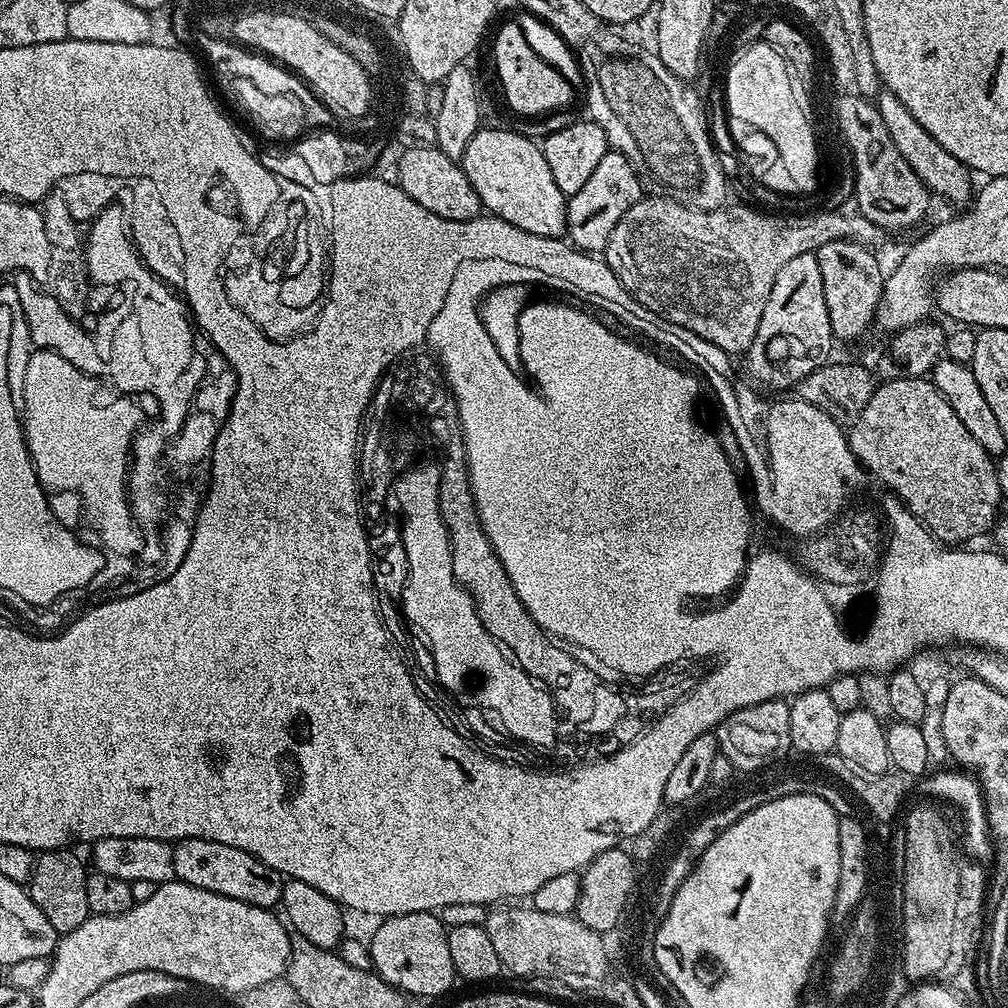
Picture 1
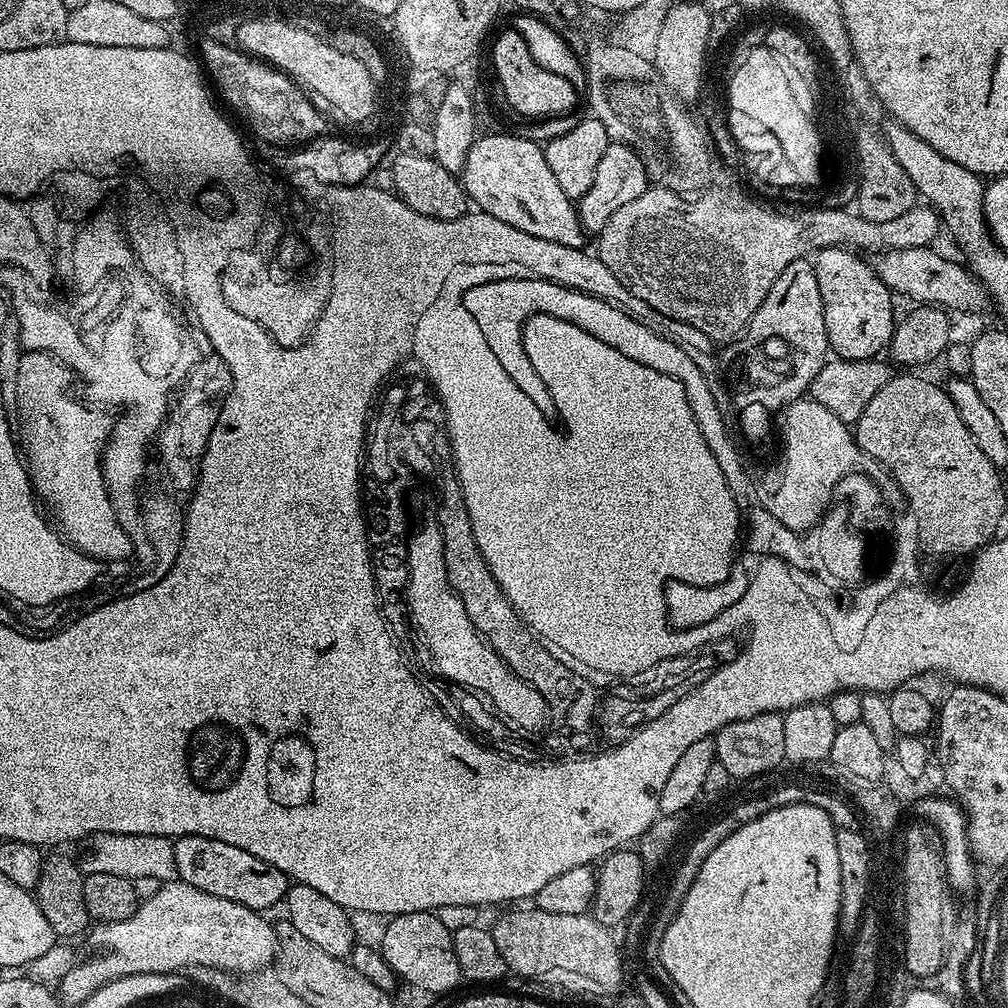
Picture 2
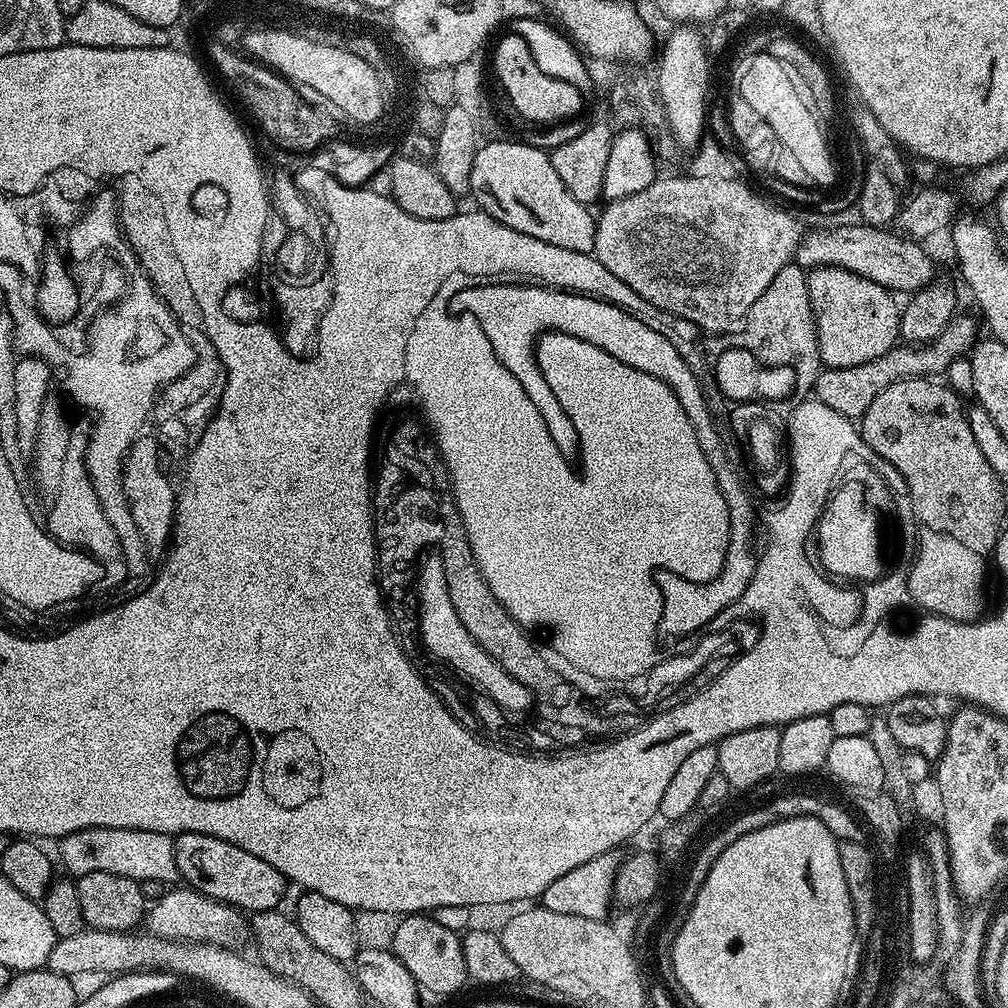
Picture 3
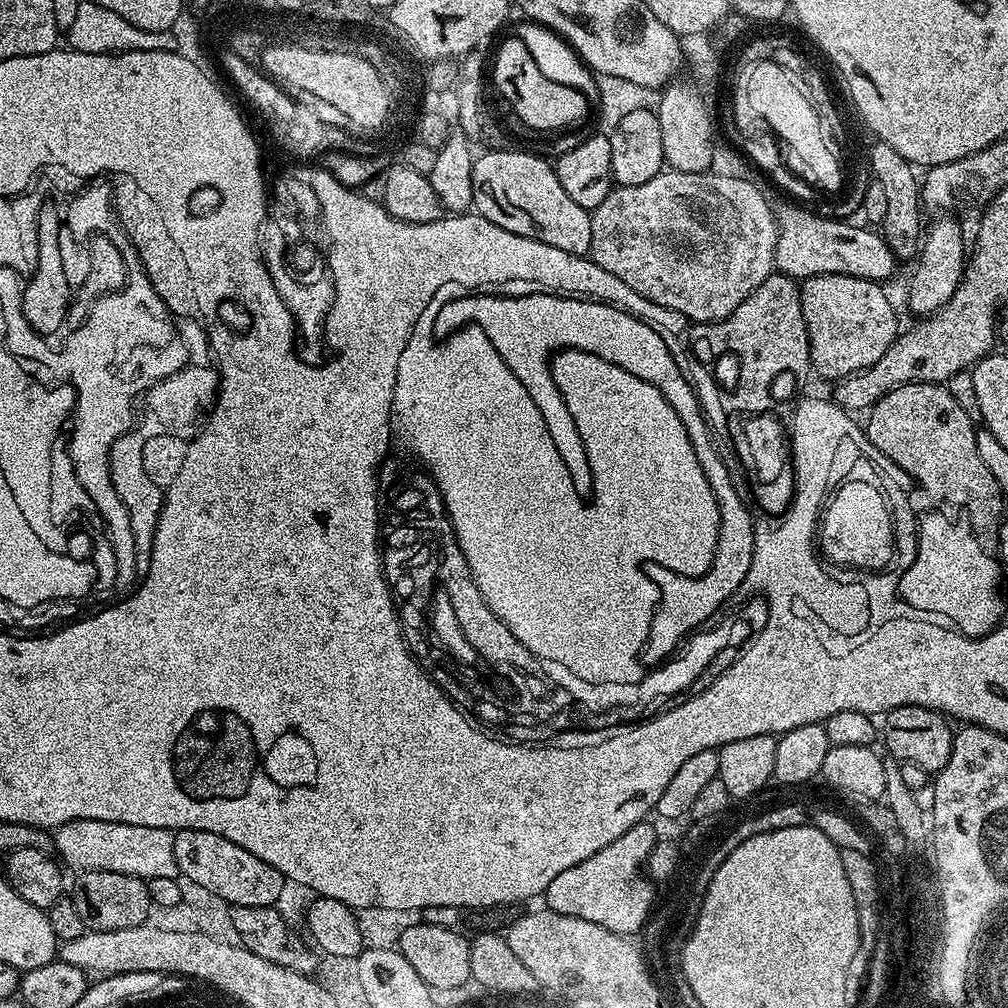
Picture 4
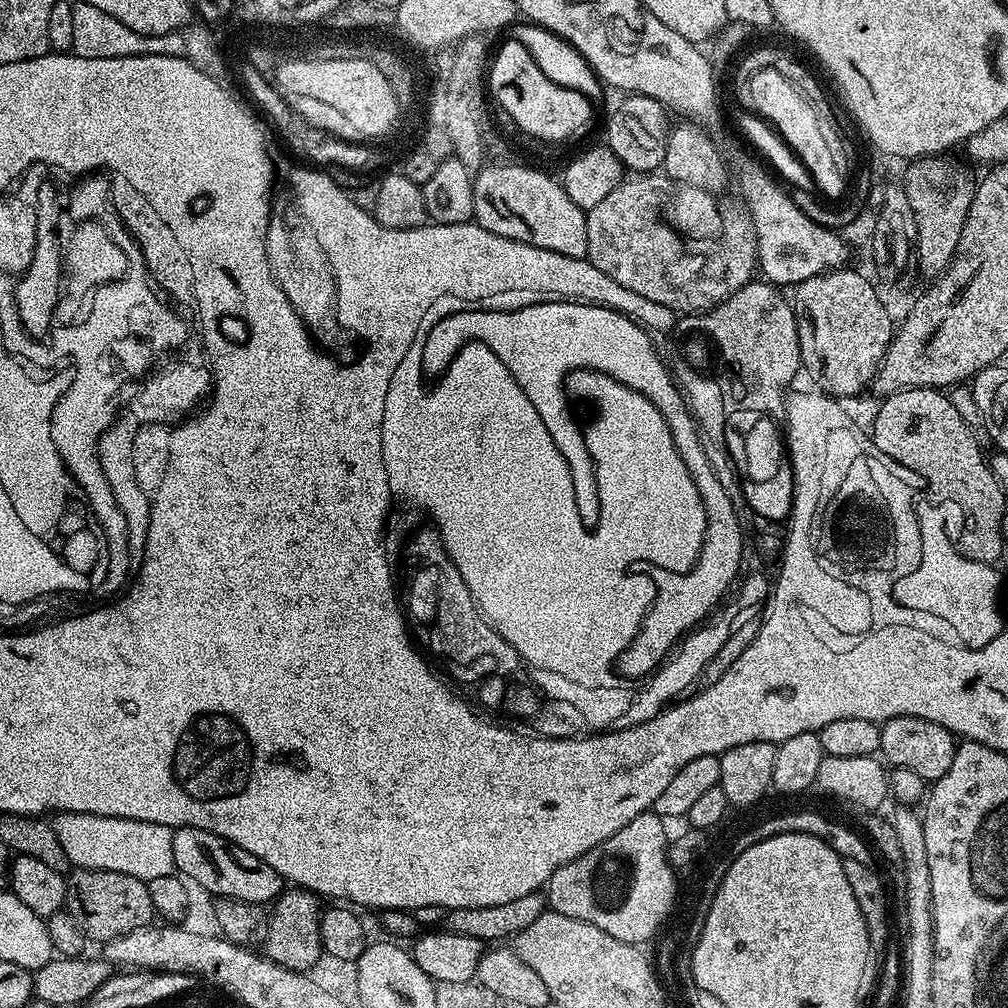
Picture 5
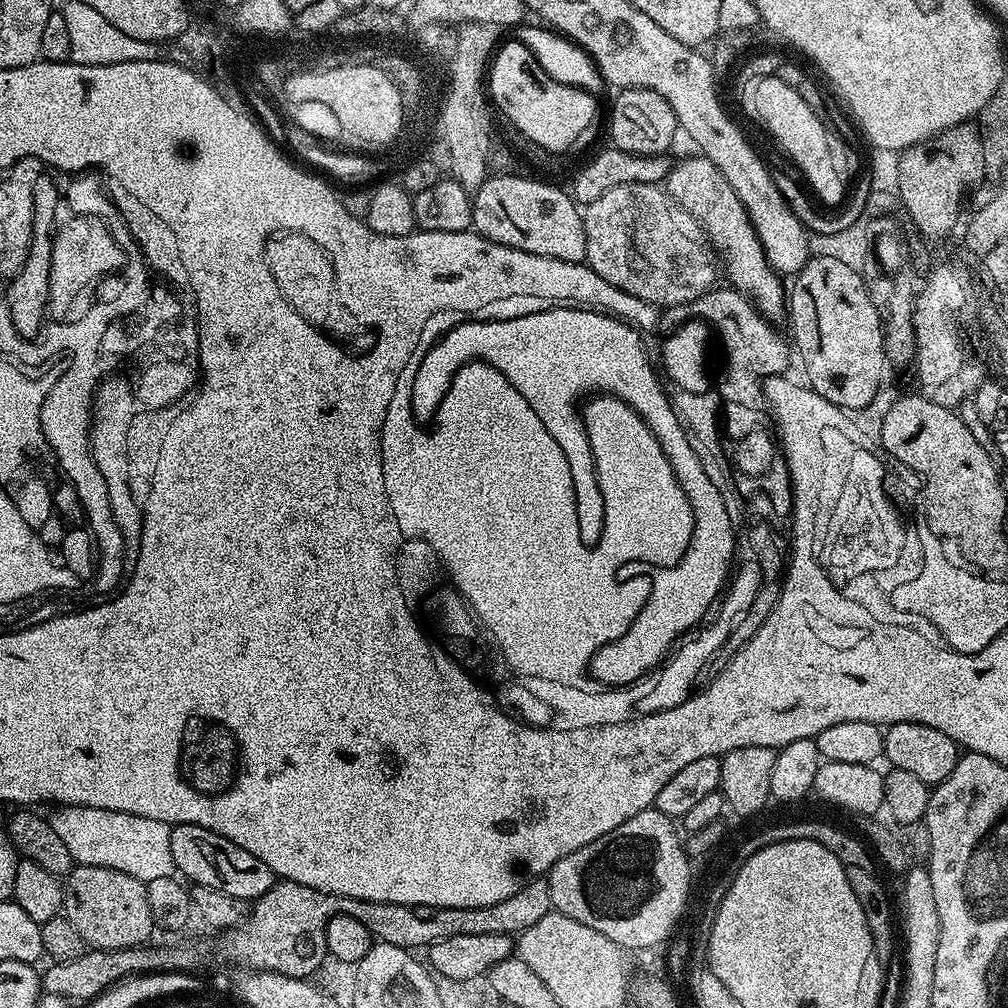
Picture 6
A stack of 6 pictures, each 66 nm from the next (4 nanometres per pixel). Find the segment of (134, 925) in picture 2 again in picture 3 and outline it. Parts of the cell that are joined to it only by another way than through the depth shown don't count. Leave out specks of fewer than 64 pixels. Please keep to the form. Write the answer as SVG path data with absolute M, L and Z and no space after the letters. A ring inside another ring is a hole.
M176 886L165 891L164 895L147 909L146 925L148 924L147 931L151 935L163 940L217 944L218 947L236 950L241 947L239 944L244 944L247 940L249 943L250 940L250 924L243 918L245 919L231 904L212 900L191 886Z

